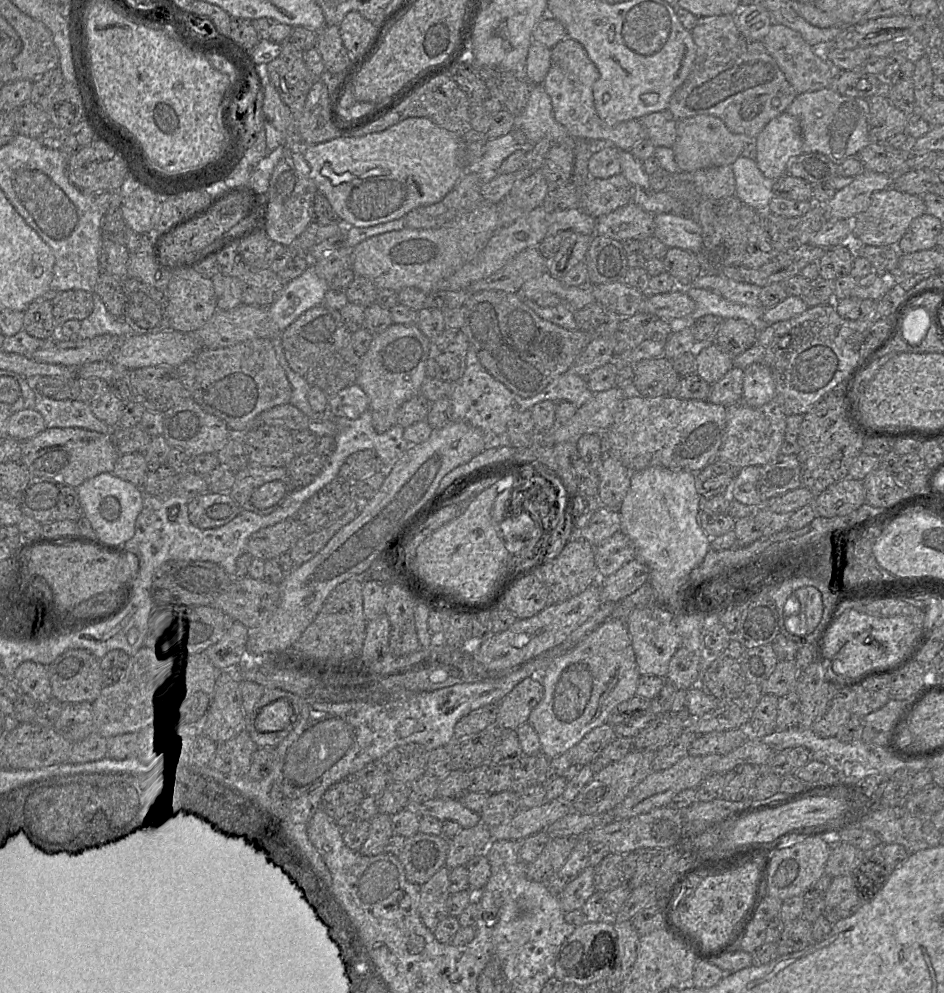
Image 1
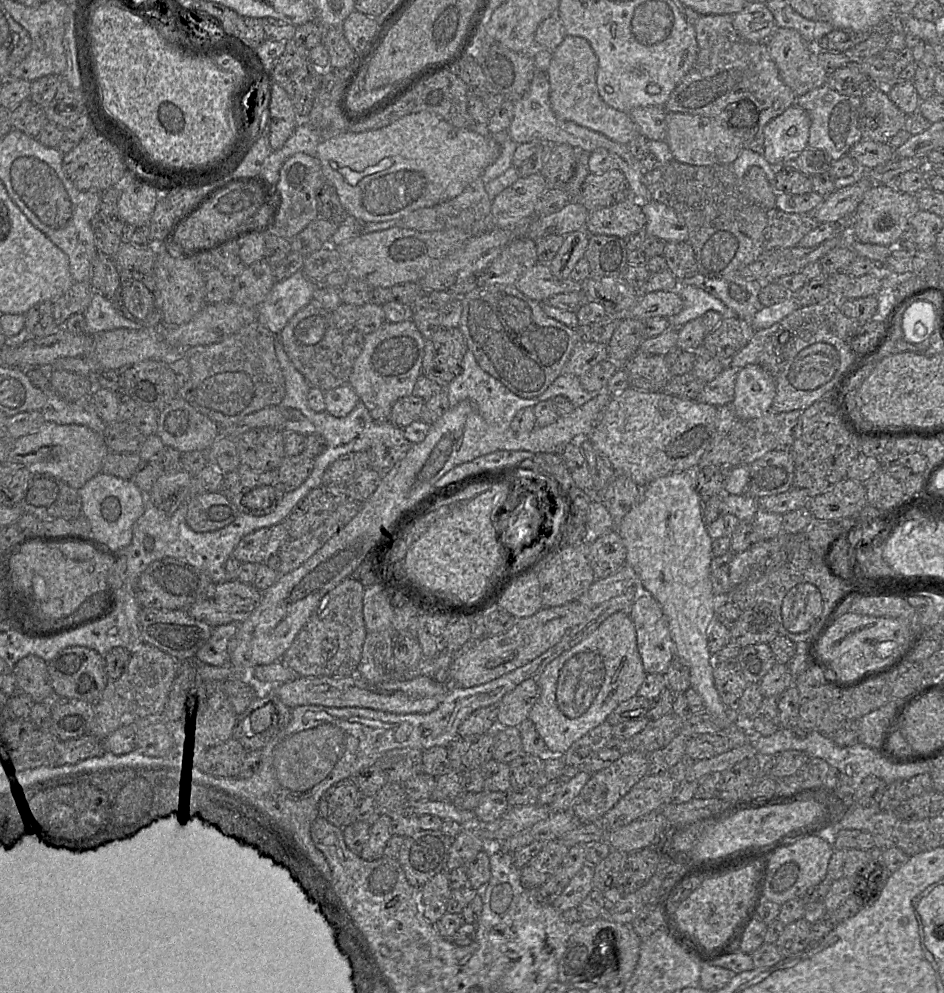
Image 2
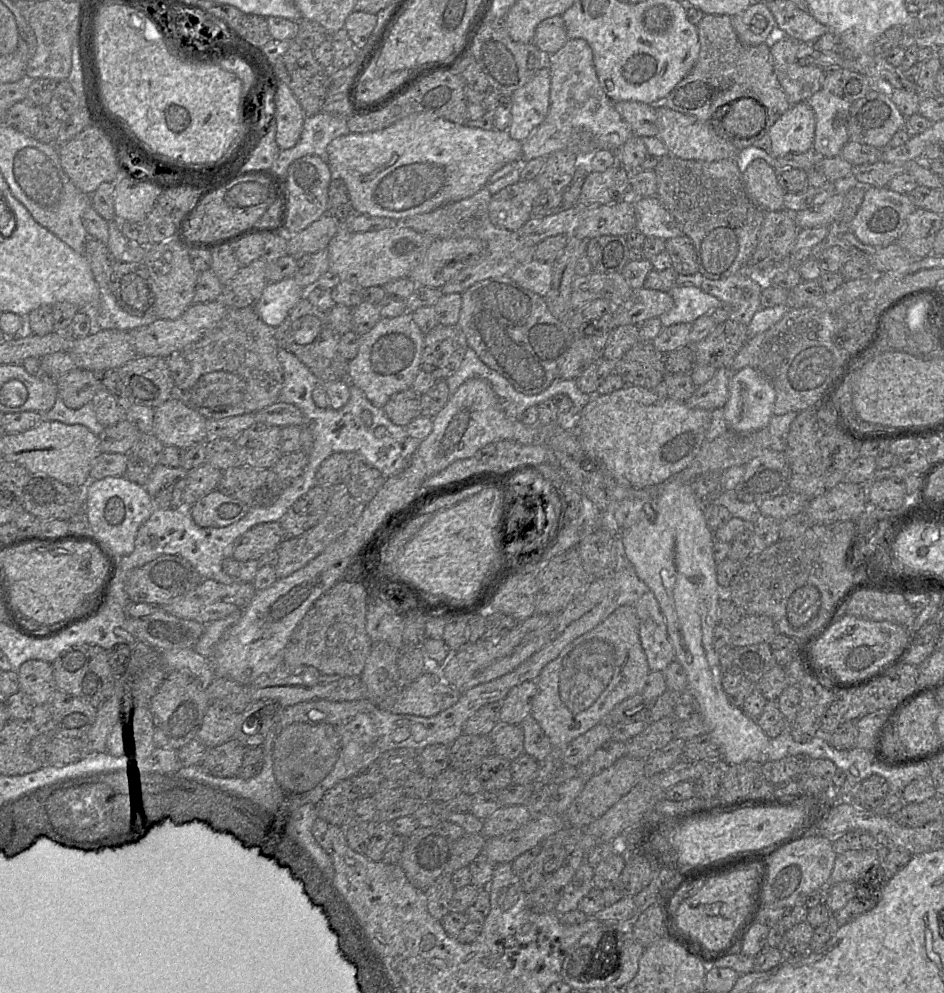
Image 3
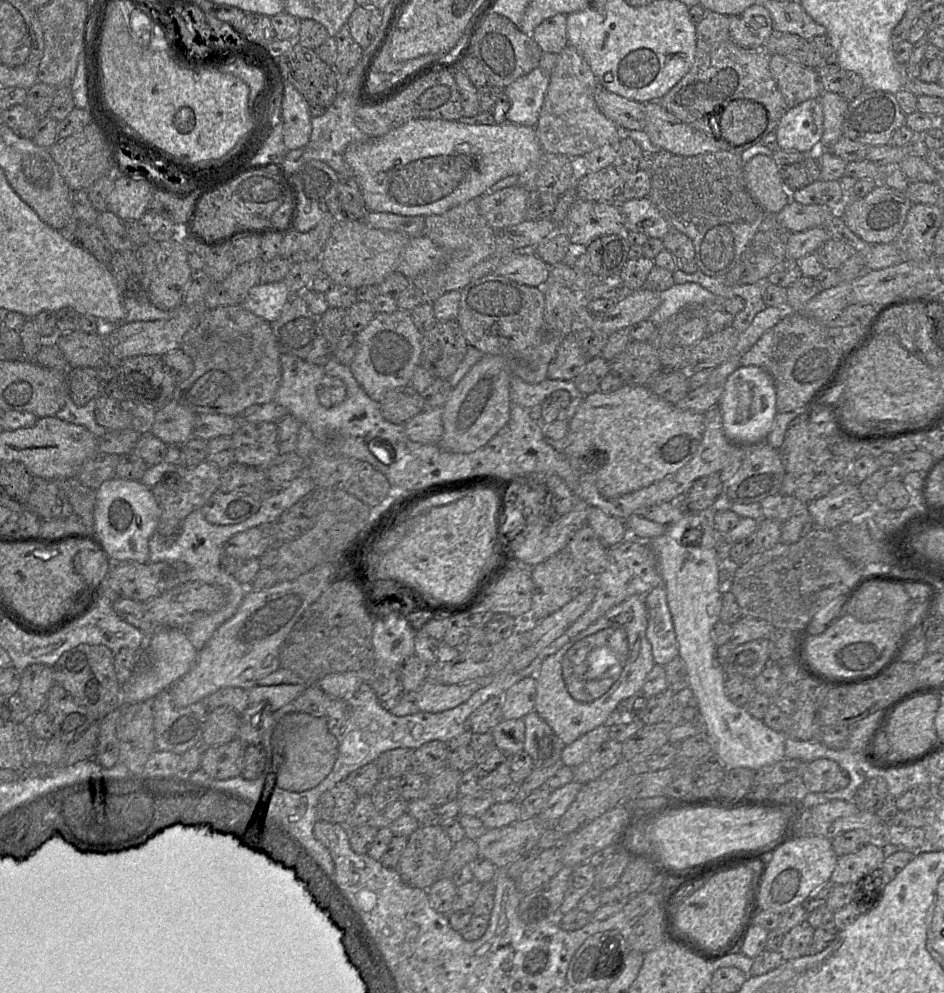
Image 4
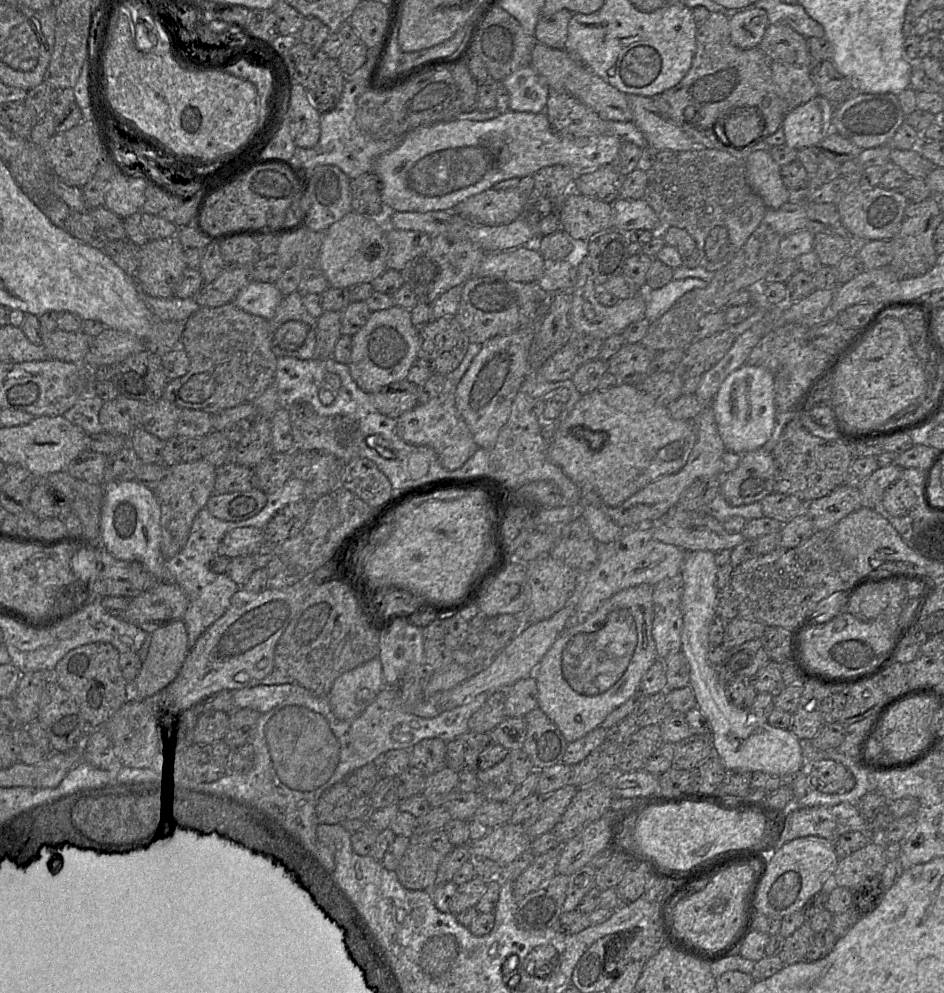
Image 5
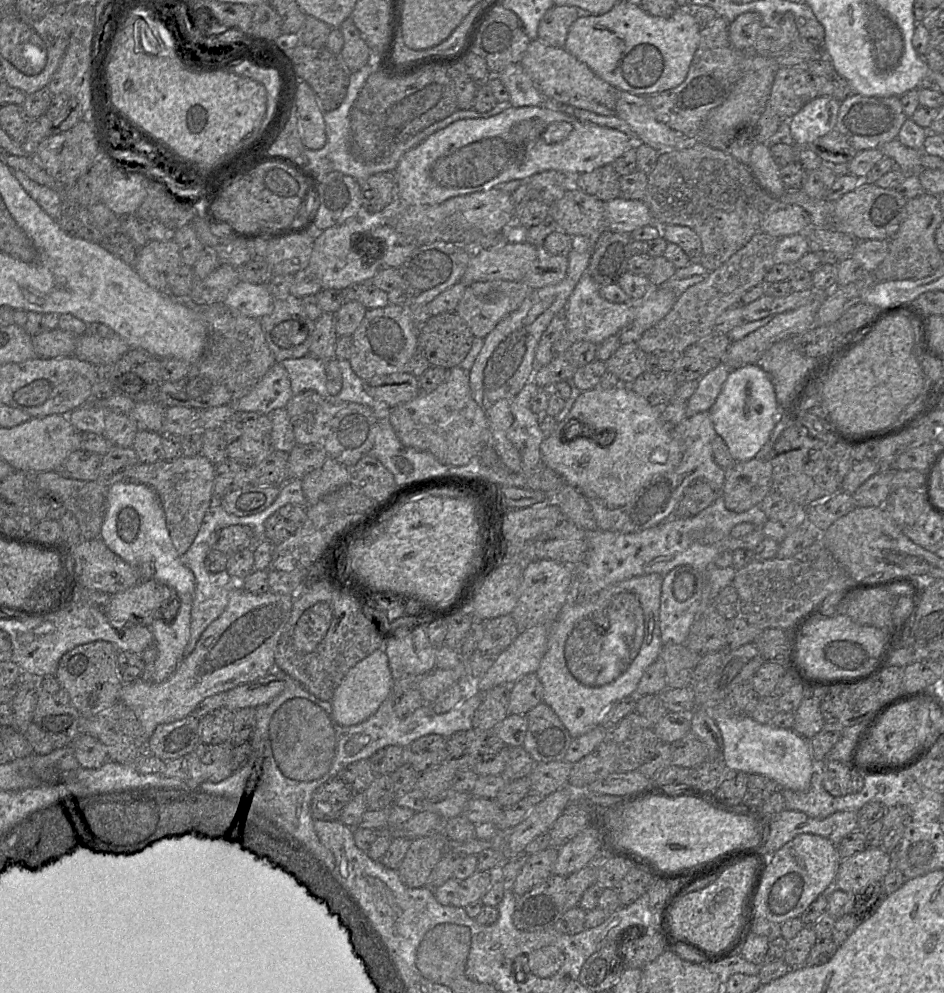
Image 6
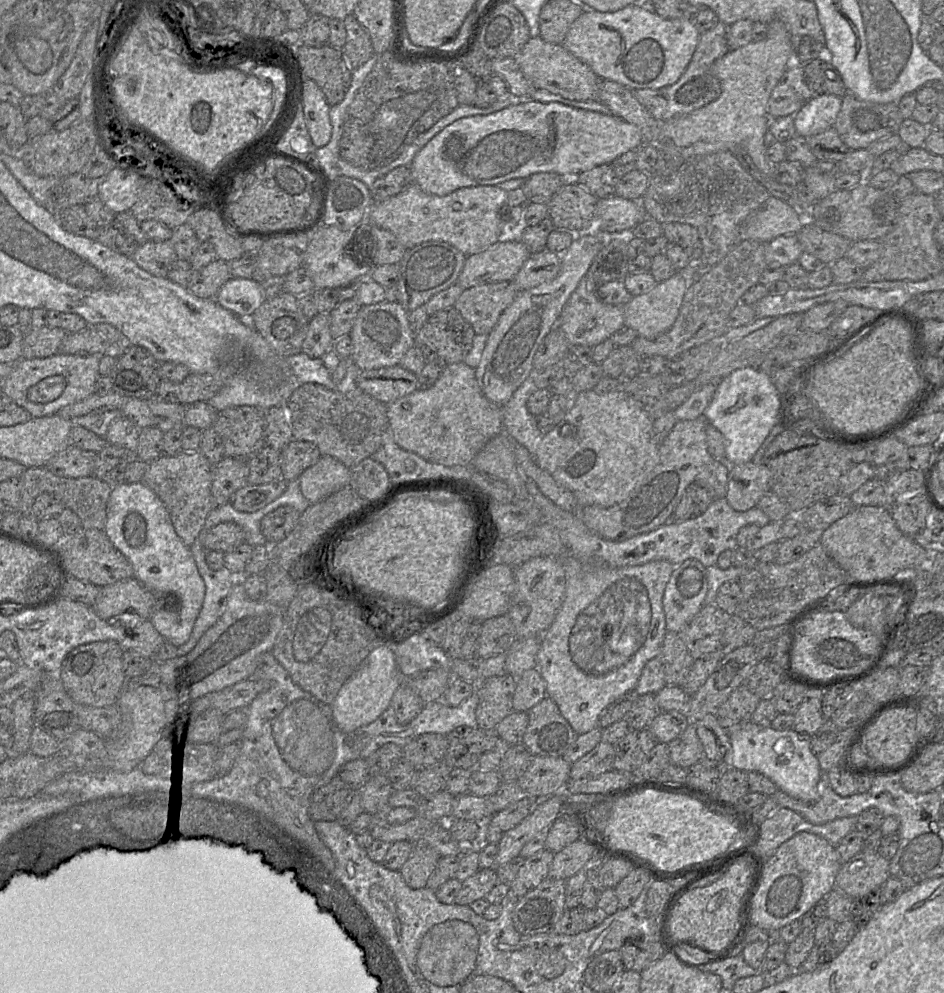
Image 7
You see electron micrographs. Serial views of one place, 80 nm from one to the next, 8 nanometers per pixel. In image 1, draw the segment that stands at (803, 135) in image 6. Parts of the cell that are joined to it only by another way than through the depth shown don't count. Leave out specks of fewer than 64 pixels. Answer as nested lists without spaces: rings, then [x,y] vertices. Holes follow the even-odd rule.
[[[787,112],[773,118],[755,137],[756,164],[772,180],[787,173],[790,162],[802,152],[803,139],[799,120]]]

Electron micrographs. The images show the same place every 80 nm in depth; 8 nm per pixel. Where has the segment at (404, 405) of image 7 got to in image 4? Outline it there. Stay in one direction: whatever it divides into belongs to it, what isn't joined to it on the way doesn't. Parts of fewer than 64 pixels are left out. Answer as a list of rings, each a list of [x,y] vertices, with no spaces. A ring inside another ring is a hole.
[[[442,407],[421,411],[404,424],[404,429],[414,442],[438,444],[443,434]]]

